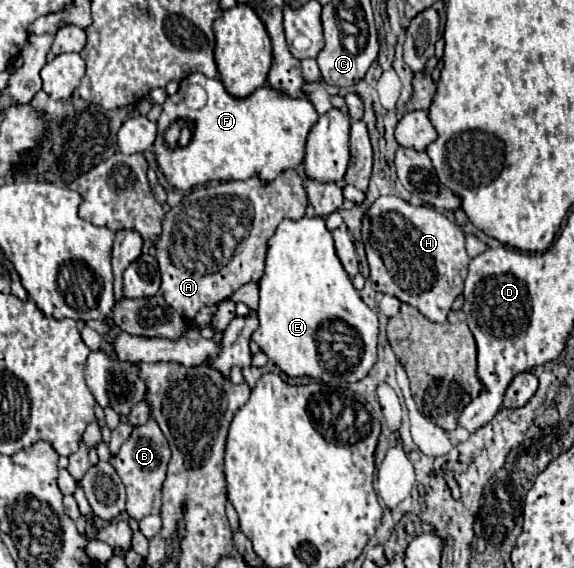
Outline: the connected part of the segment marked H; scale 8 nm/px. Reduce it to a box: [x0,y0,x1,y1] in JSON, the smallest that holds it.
[361,197,471,323]

